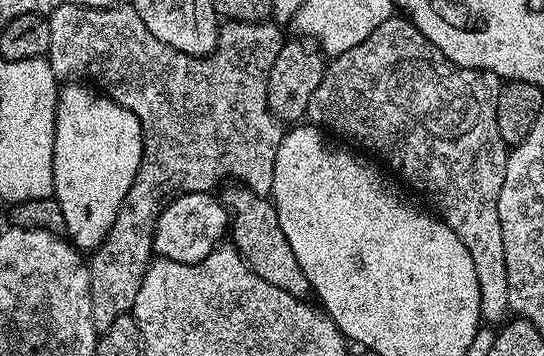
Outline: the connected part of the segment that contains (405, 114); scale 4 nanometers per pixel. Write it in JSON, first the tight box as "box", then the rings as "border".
{"box":[306,16,510,324],"border":[[[392,16],[384,20],[368,40],[329,59],[324,76],[316,92],[312,92],[312,100],[306,109],[306,118],[313,125],[355,142],[359,151],[375,154],[396,173],[402,174],[403,180],[416,193],[423,194],[435,206],[437,217],[446,222],[456,236],[460,236],[464,248],[468,248],[468,256],[472,256],[476,284],[480,284],[480,312],[486,324],[501,323],[510,310],[508,264],[504,264],[504,232],[500,232],[498,211],[508,157],[508,147],[496,124],[496,104],[503,85],[503,79],[492,72],[464,68],[450,62],[440,48],[433,46],[424,32],[420,32],[420,28],[410,23],[409,18]]]}

